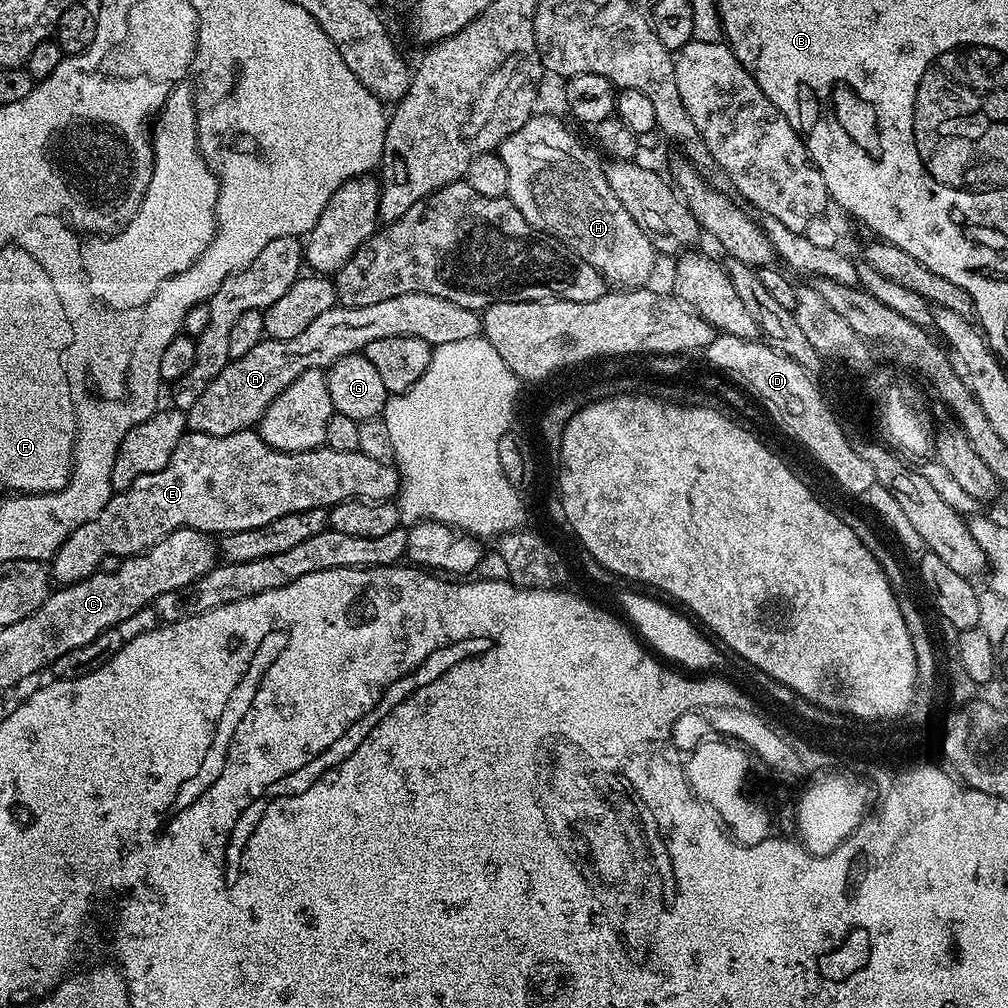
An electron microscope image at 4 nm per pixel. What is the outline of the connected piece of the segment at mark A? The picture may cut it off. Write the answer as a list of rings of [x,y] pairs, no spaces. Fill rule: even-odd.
[[[411,292],[398,294],[398,298],[386,298],[386,302],[374,302],[374,306],[358,306],[357,308],[337,306],[326,310],[326,314],[314,318],[314,322],[310,322],[310,326],[306,326],[306,330],[298,334],[298,338],[289,340],[265,338],[261,344],[254,346],[254,350],[250,350],[250,354],[242,354],[242,358],[229,360],[222,374],[218,374],[218,378],[214,378],[214,382],[210,382],[206,390],[202,390],[202,398],[198,398],[194,406],[190,406],[190,410],[186,413],[188,428],[211,436],[249,431],[253,426],[259,425],[260,418],[270,406],[270,402],[274,402],[274,398],[278,398],[278,394],[282,394],[282,390],[286,390],[286,386],[290,386],[294,378],[298,378],[311,368],[327,370],[331,368],[335,360],[343,356],[349,356],[355,352],[363,353],[365,346],[370,342],[378,342],[378,338],[413,336],[422,338],[426,343],[435,346],[446,342],[459,342],[462,338],[474,338],[481,335],[481,332],[482,316],[477,309],[454,306],[454,302],[446,302],[446,298],[438,298],[434,294]]]

